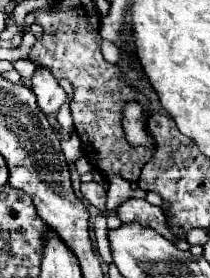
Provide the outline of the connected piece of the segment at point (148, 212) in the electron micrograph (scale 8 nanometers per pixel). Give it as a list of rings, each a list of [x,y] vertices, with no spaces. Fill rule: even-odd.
[[[128,199],[116,209],[116,213],[118,213],[120,221],[124,221],[124,223],[138,221],[146,227],[156,229],[160,235],[164,235],[172,243],[178,243],[178,239],[180,239],[176,233],[170,231],[170,225],[168,225],[162,209],[156,205],[150,205],[146,199]]]

